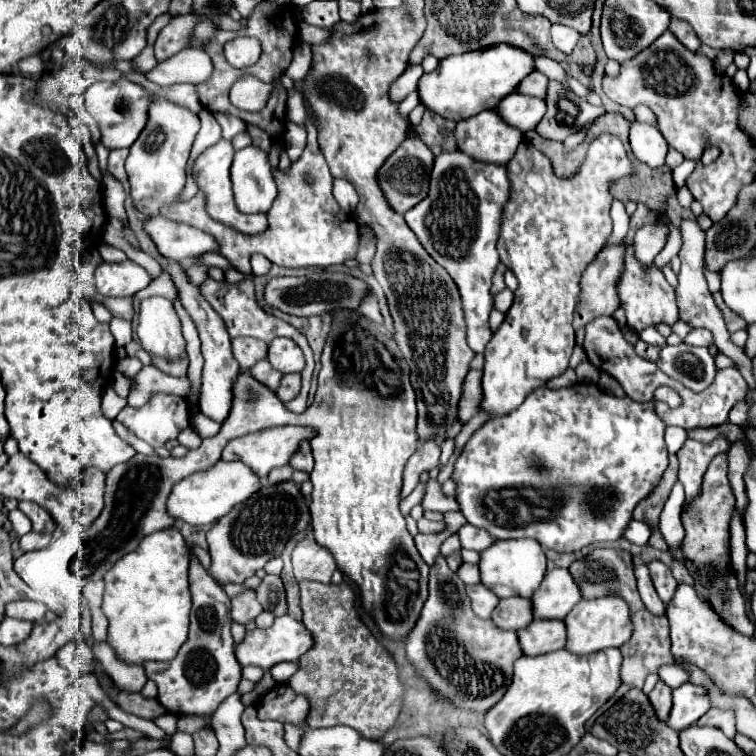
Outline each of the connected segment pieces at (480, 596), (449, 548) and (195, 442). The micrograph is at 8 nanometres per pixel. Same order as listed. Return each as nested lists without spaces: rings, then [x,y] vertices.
[[[481,583],[469,585],[469,587],[467,587],[467,593],[469,593],[469,599],[471,599],[473,611],[475,611],[479,617],[489,619],[491,613],[493,613],[493,609],[495,609],[497,603],[499,603],[499,597],[497,597],[493,591],[489,591],[485,585],[481,585]]]
[[[453,534],[443,542],[443,545],[441,545],[440,548],[440,553],[441,555],[443,555],[443,557],[446,558],[448,555],[456,550],[461,550],[461,544],[458,535]]]
[[[189,427],[179,435],[177,441],[179,441],[183,447],[187,447],[187,449],[195,449],[195,447],[201,445],[201,437],[199,437],[193,429],[189,429]]]

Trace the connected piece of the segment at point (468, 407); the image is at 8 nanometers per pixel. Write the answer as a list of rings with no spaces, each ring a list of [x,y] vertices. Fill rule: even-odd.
[[[469,369],[467,377],[463,381],[463,393],[461,393],[461,401],[459,401],[457,419],[467,423],[473,415],[477,415],[479,401],[481,401],[481,371]]]

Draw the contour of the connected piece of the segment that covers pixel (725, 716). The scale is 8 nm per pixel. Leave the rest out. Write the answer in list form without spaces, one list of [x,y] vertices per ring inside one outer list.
[[[709,709],[709,713],[705,713],[705,717],[701,717],[701,721],[697,721],[697,725],[705,727],[717,727],[721,729],[729,739],[735,737],[735,713],[731,709]]]

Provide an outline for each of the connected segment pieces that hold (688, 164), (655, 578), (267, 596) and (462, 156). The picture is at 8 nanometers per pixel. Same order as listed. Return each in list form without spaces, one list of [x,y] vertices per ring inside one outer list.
[[[683,161],[679,167],[675,167],[673,169],[673,181],[675,181],[675,185],[677,187],[683,187],[685,185],[685,179],[689,177],[687,173],[693,171],[693,169],[695,169],[695,163],[693,161]]]
[[[651,561],[651,563],[647,563],[647,567],[649,567],[651,581],[653,581],[653,585],[655,585],[661,601],[667,603],[673,597],[673,593],[675,593],[677,581],[673,579],[669,567],[665,563],[661,563],[661,561]]]
[[[265,575],[255,593],[263,611],[271,611],[275,617],[281,617],[287,613],[285,589],[279,575]]]
[[[453,149],[435,157],[429,195],[403,215],[411,231],[421,241],[423,249],[455,281],[465,313],[467,345],[475,353],[483,353],[493,335],[489,329],[489,313],[493,309],[491,277],[499,265],[499,253],[495,245],[509,193],[511,185],[505,165],[483,163],[469,157],[461,149]]]

